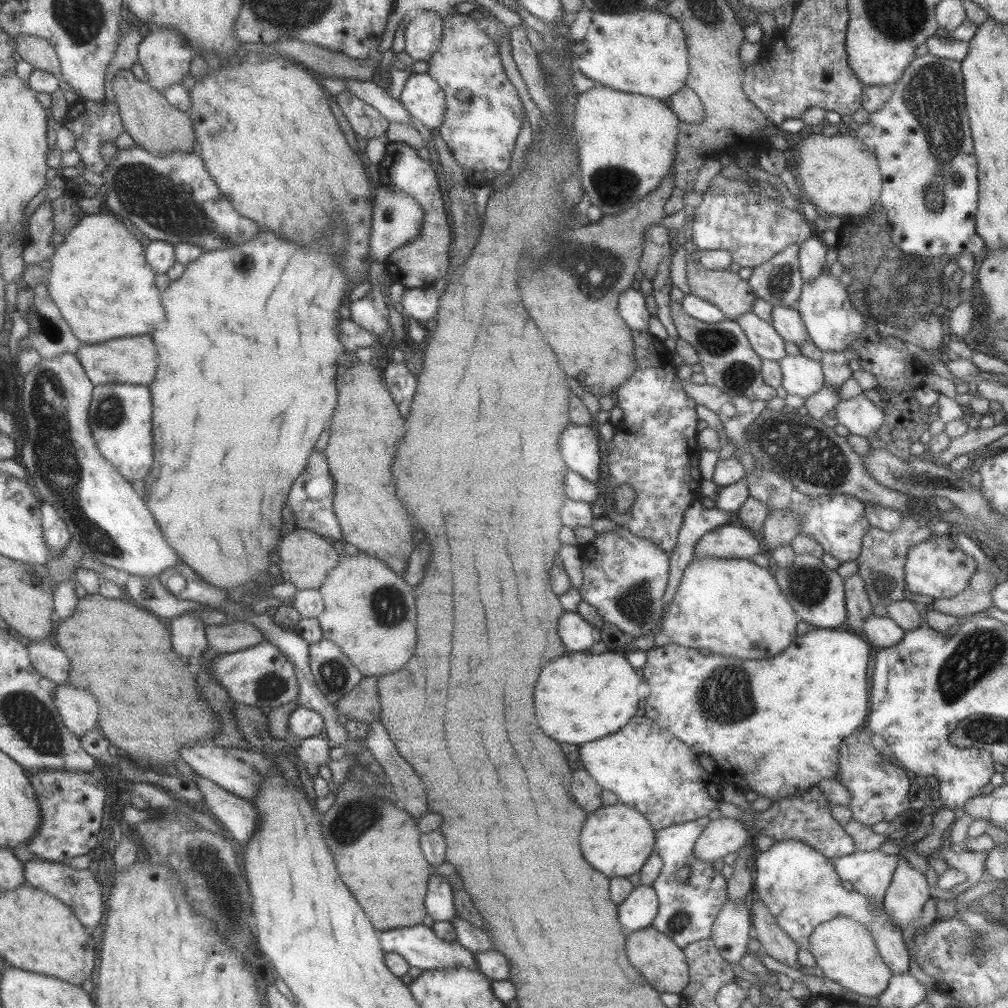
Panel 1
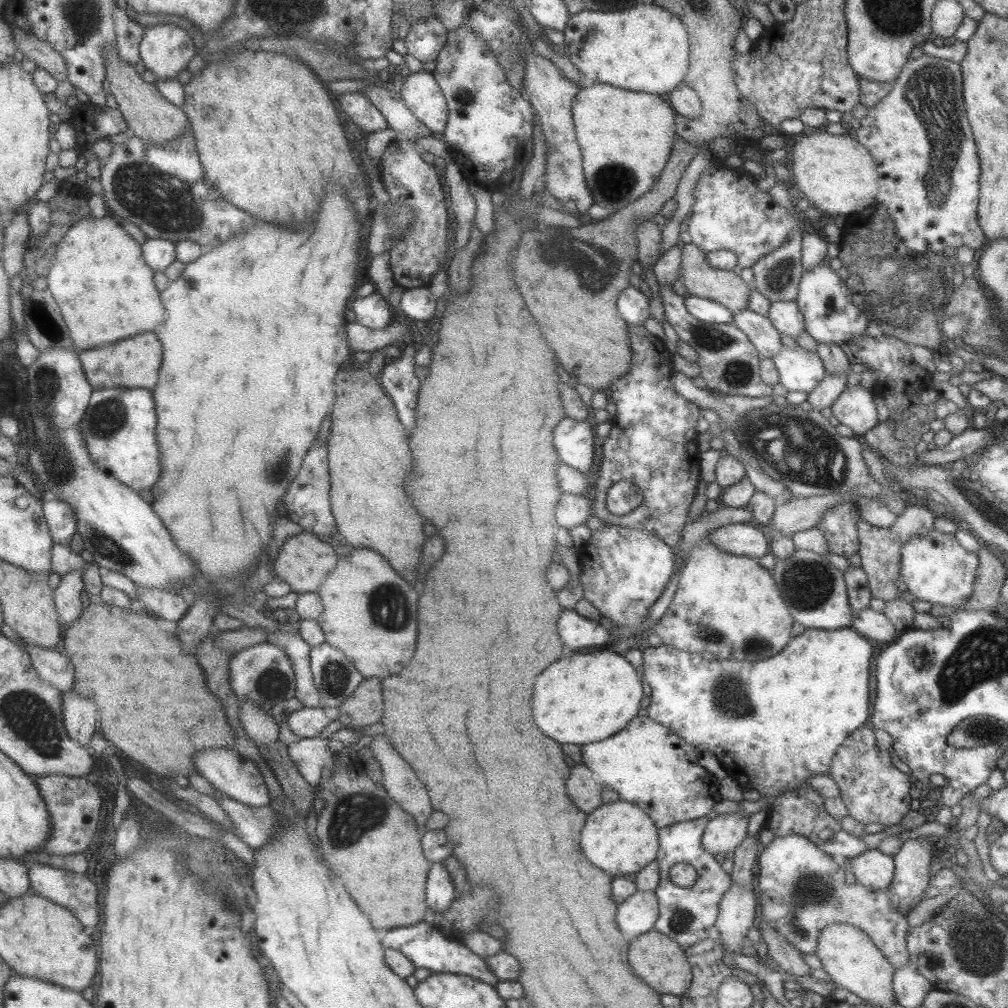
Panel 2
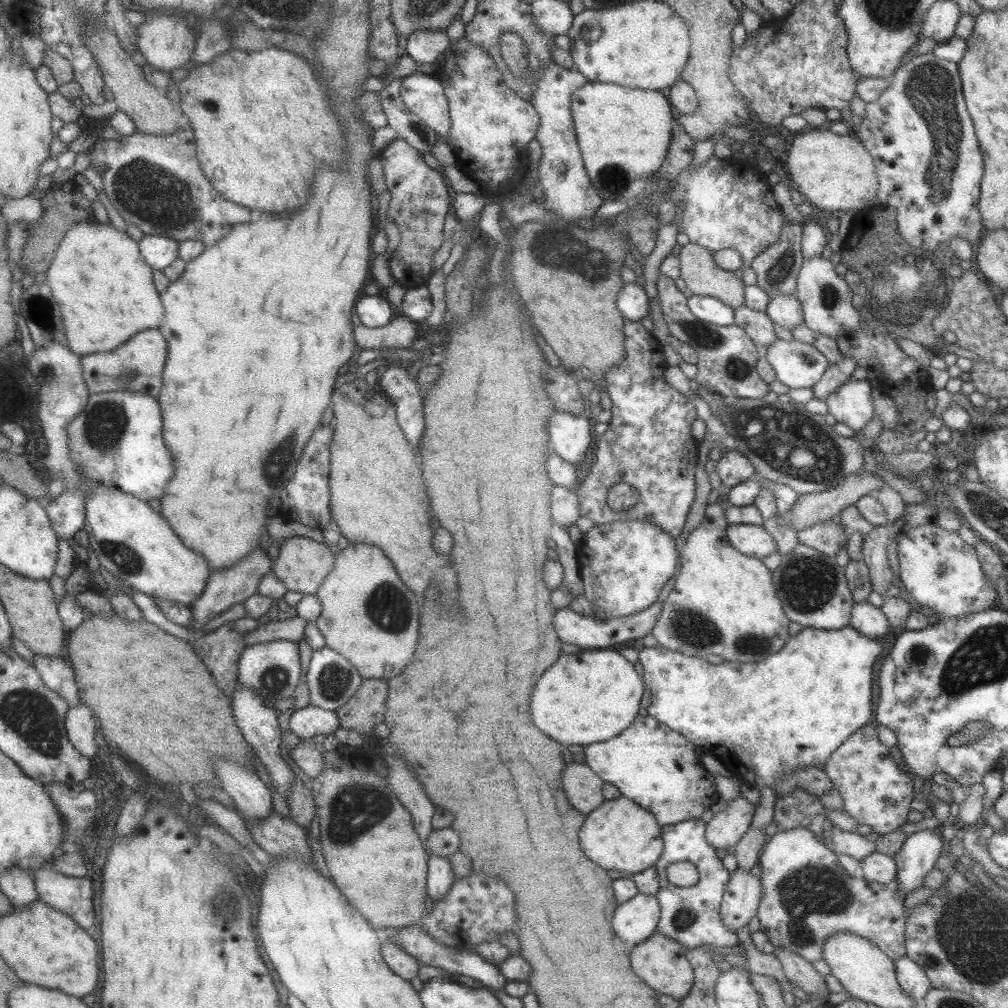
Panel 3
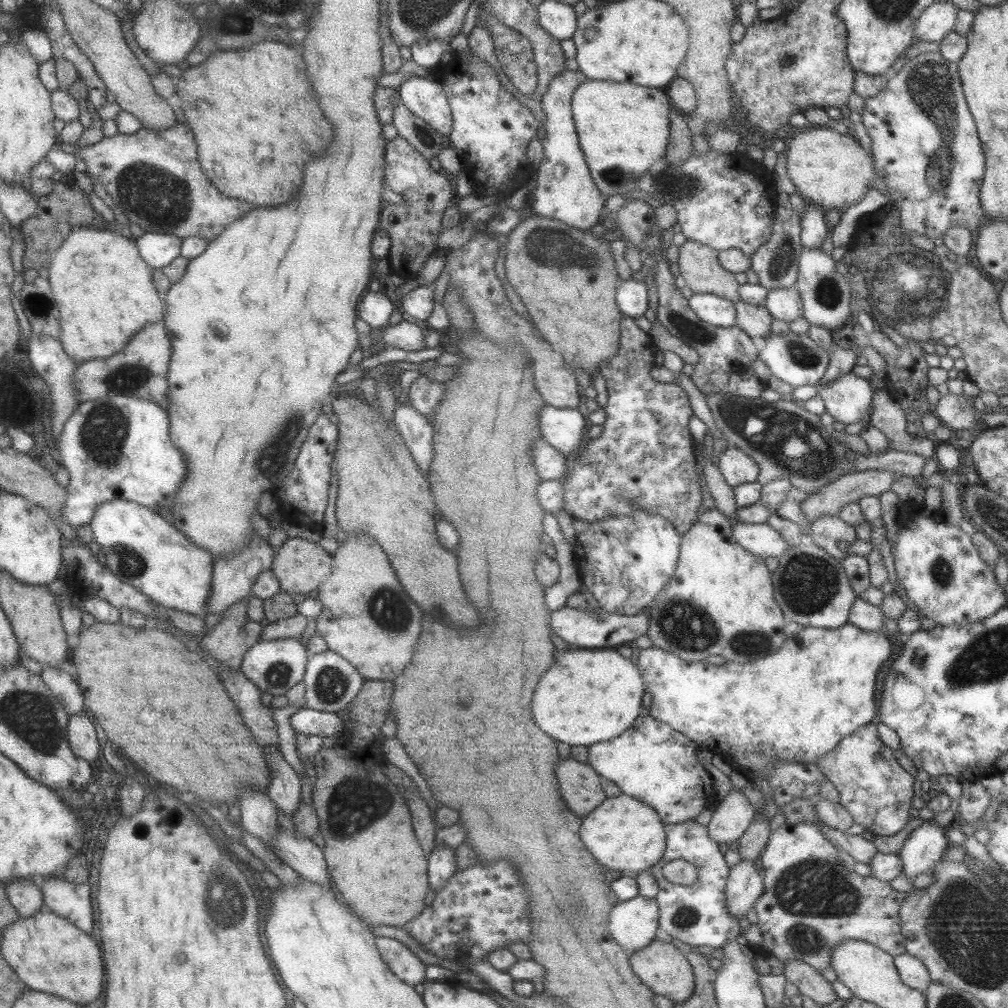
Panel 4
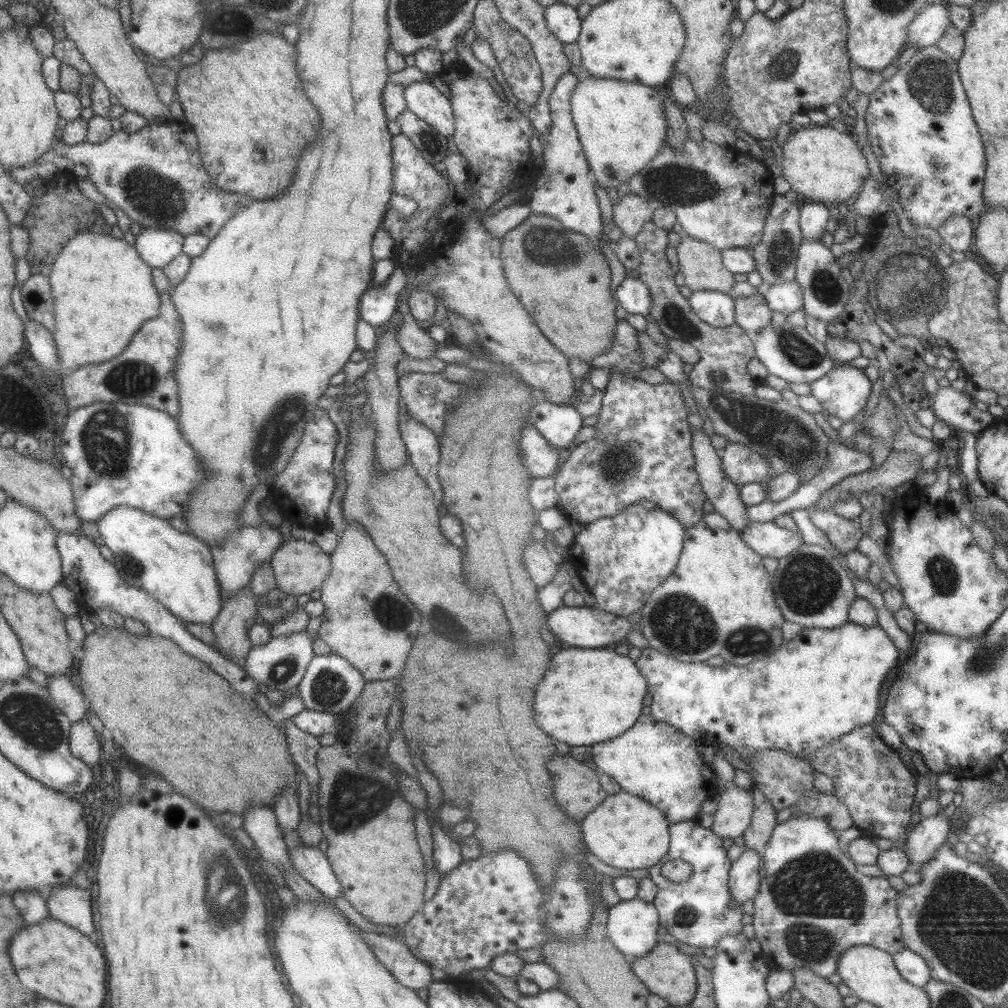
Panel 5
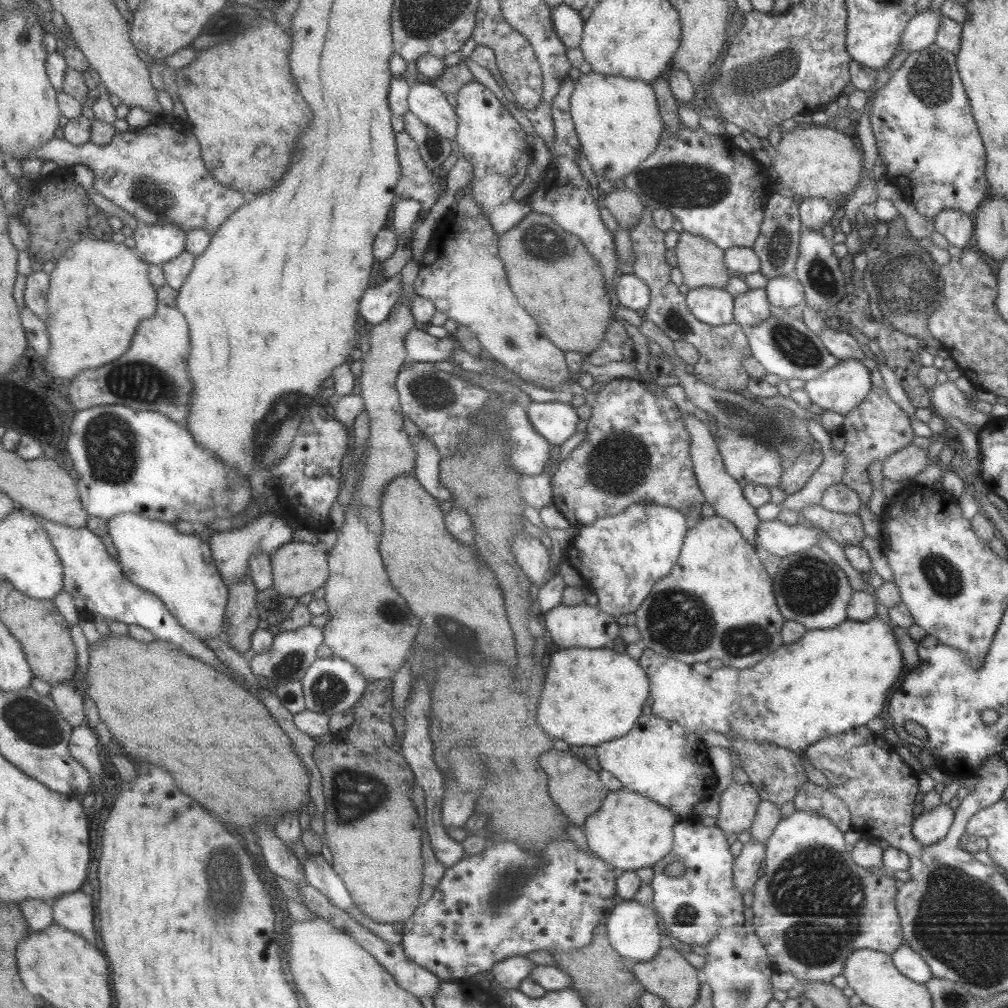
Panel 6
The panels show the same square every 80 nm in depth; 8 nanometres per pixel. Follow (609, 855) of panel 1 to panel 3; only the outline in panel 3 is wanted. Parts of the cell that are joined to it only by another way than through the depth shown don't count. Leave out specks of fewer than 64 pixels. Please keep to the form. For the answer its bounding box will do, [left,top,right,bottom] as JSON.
[579,797,663,874]

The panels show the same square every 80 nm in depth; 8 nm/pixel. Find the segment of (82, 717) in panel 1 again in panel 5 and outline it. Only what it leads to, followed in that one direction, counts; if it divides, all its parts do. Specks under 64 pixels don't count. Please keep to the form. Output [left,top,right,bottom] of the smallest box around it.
[68,718,102,767]

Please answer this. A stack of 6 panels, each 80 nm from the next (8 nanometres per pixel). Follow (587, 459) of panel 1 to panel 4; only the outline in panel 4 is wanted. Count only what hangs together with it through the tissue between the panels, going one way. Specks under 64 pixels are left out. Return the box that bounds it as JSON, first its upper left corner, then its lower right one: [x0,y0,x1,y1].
[538,404,588,456]

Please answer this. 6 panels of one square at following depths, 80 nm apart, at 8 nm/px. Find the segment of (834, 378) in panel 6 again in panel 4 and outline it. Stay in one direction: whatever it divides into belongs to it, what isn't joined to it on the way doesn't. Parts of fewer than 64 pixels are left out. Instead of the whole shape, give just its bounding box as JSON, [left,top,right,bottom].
[817,372,874,425]

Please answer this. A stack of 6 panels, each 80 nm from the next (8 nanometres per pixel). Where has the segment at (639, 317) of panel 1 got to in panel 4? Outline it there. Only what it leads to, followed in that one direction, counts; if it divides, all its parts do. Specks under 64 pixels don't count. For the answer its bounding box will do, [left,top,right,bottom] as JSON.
[615,278,651,320]

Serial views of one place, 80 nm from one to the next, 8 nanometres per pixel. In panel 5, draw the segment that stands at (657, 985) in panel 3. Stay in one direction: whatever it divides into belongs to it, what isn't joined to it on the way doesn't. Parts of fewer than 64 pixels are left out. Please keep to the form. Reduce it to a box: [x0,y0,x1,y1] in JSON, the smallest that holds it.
[630,942,696,1005]

